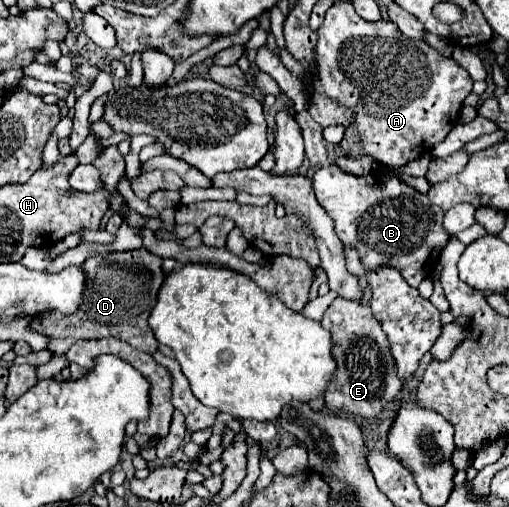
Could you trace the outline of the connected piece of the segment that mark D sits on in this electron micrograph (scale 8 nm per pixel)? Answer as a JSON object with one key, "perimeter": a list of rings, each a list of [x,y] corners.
{"perimeter":[[[141,247],[135,251],[89,257],[83,267],[89,273],[89,289],[85,291],[85,301],[81,309],[73,313],[73,317],[65,317],[61,313],[43,313],[41,317],[37,317],[37,329],[49,337],[47,349],[53,355],[65,355],[67,347],[79,339],[115,337],[127,341],[139,351],[157,351],[159,343],[147,319],[153,309],[153,299],[157,303],[157,293],[165,279],[161,257]]]}

